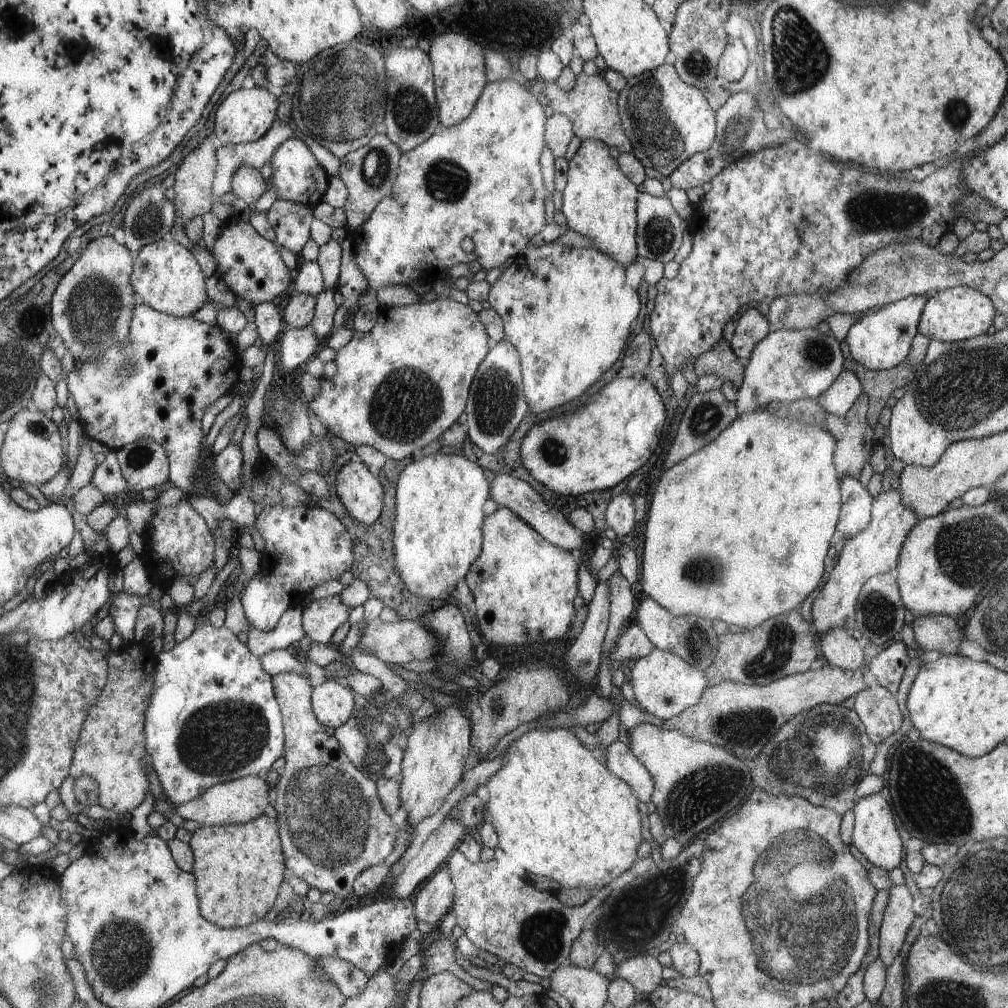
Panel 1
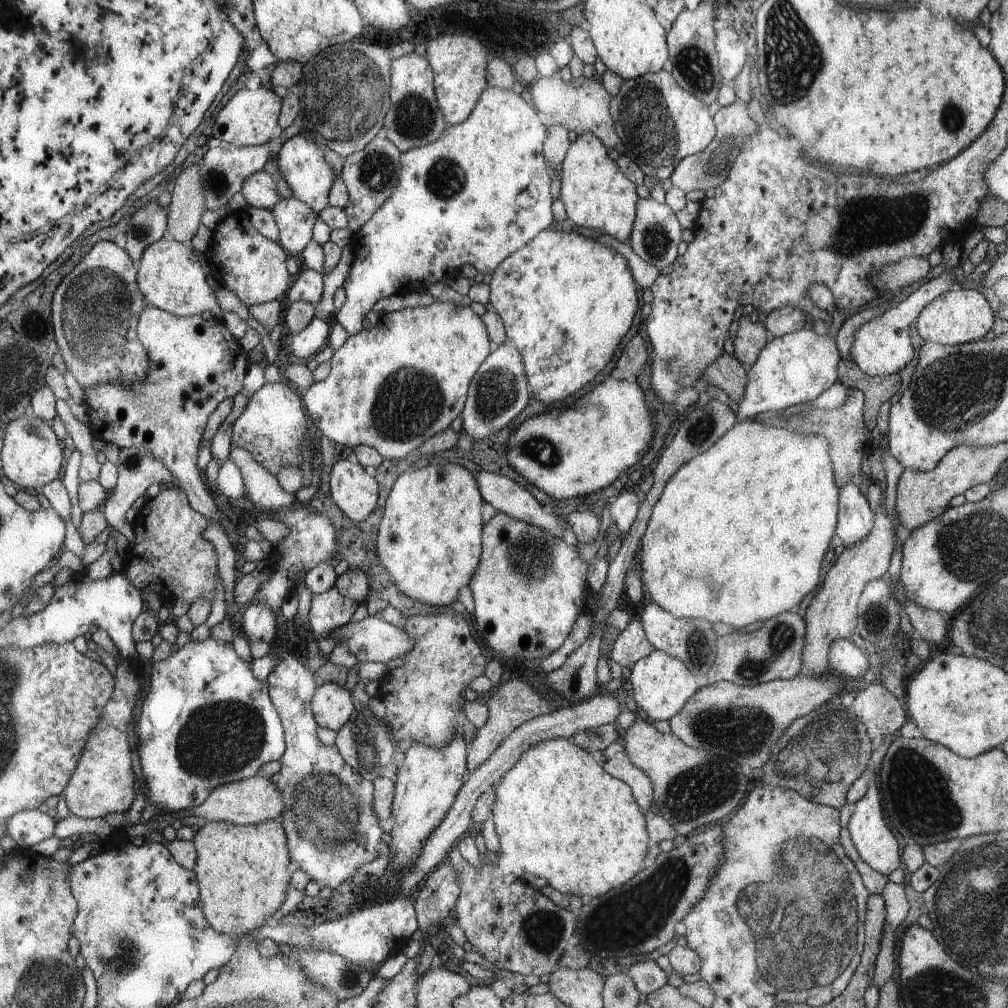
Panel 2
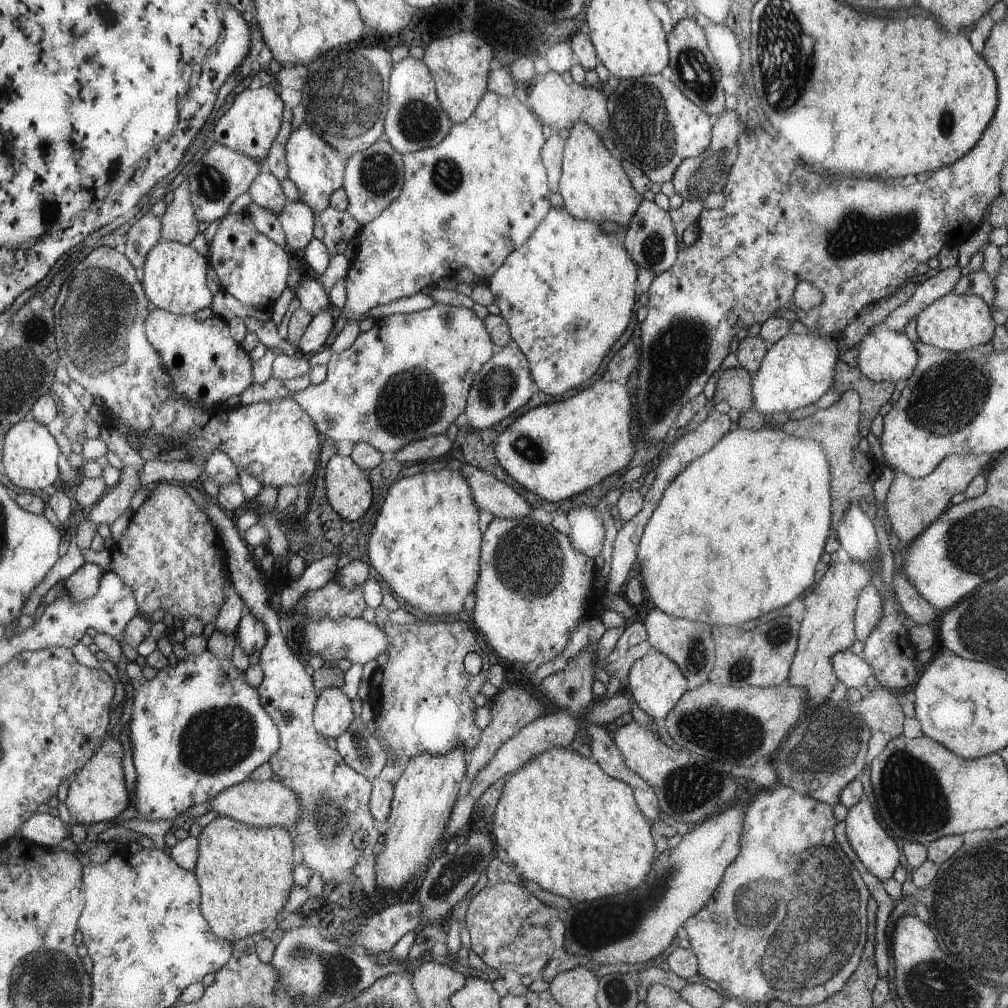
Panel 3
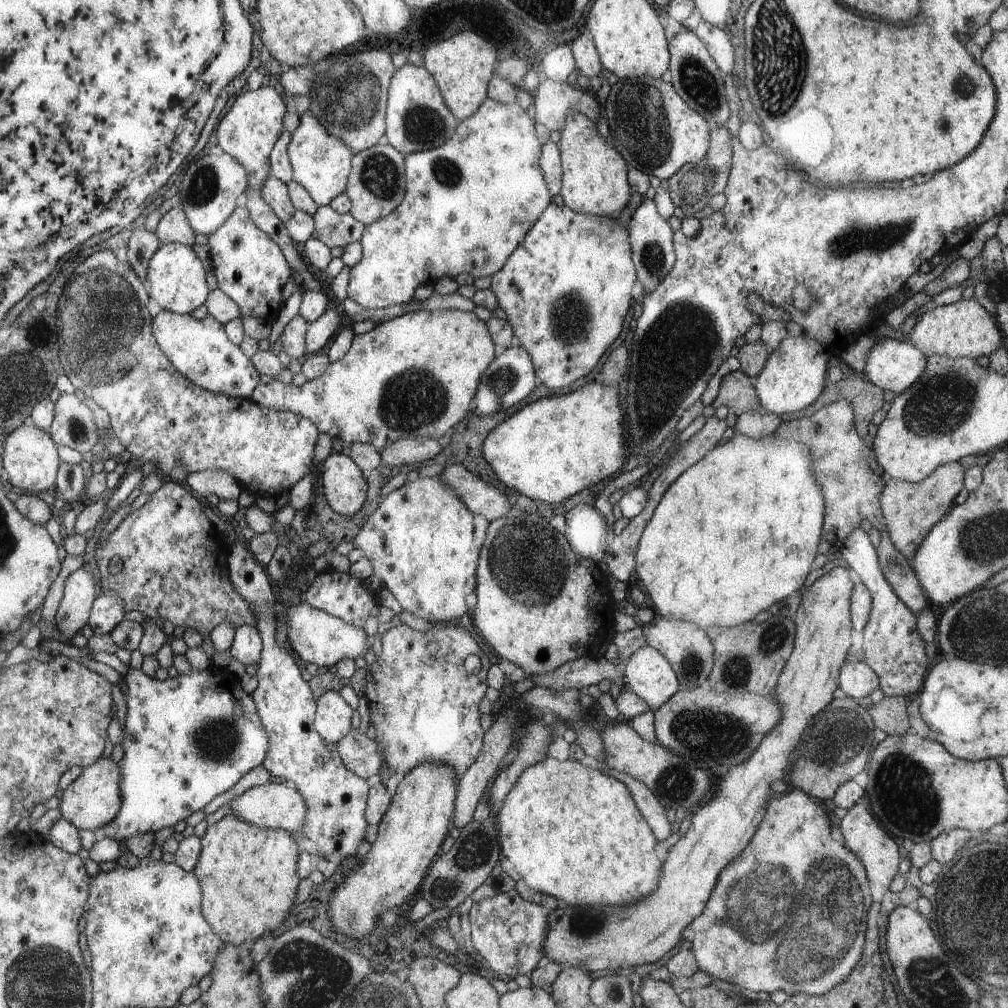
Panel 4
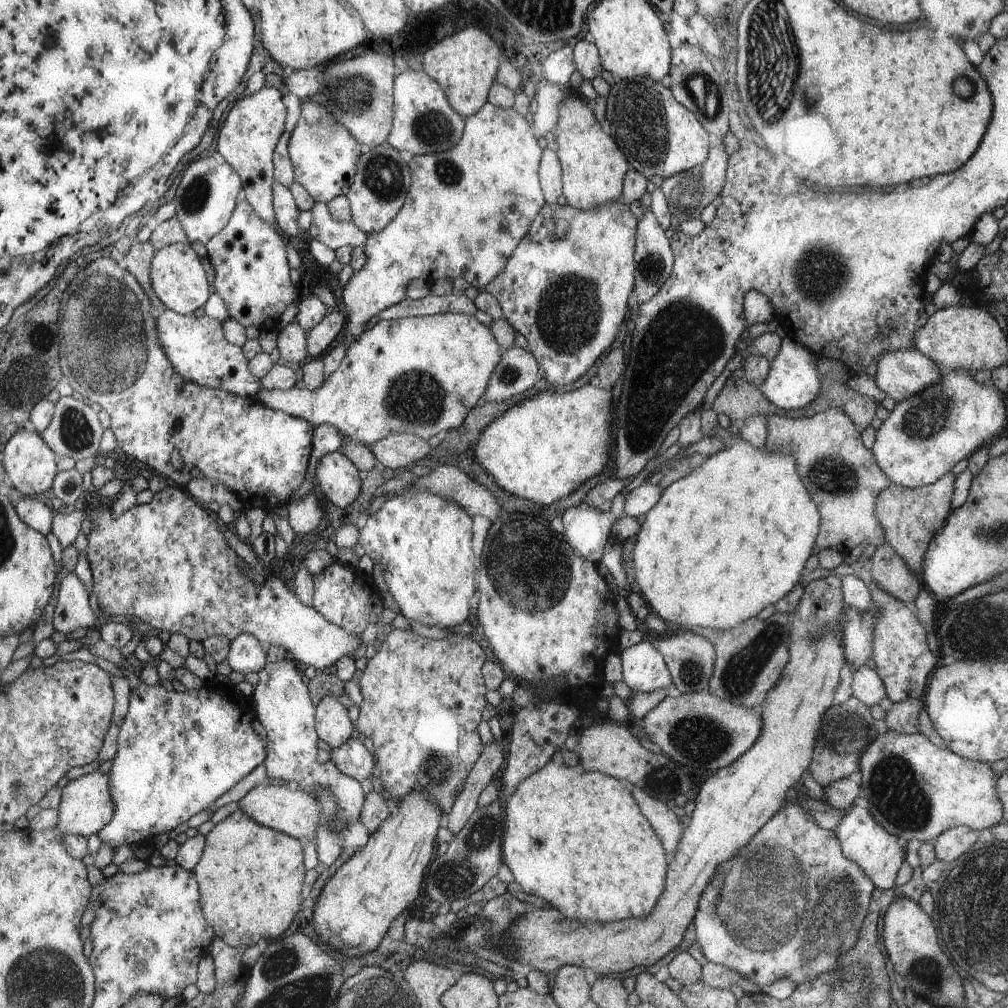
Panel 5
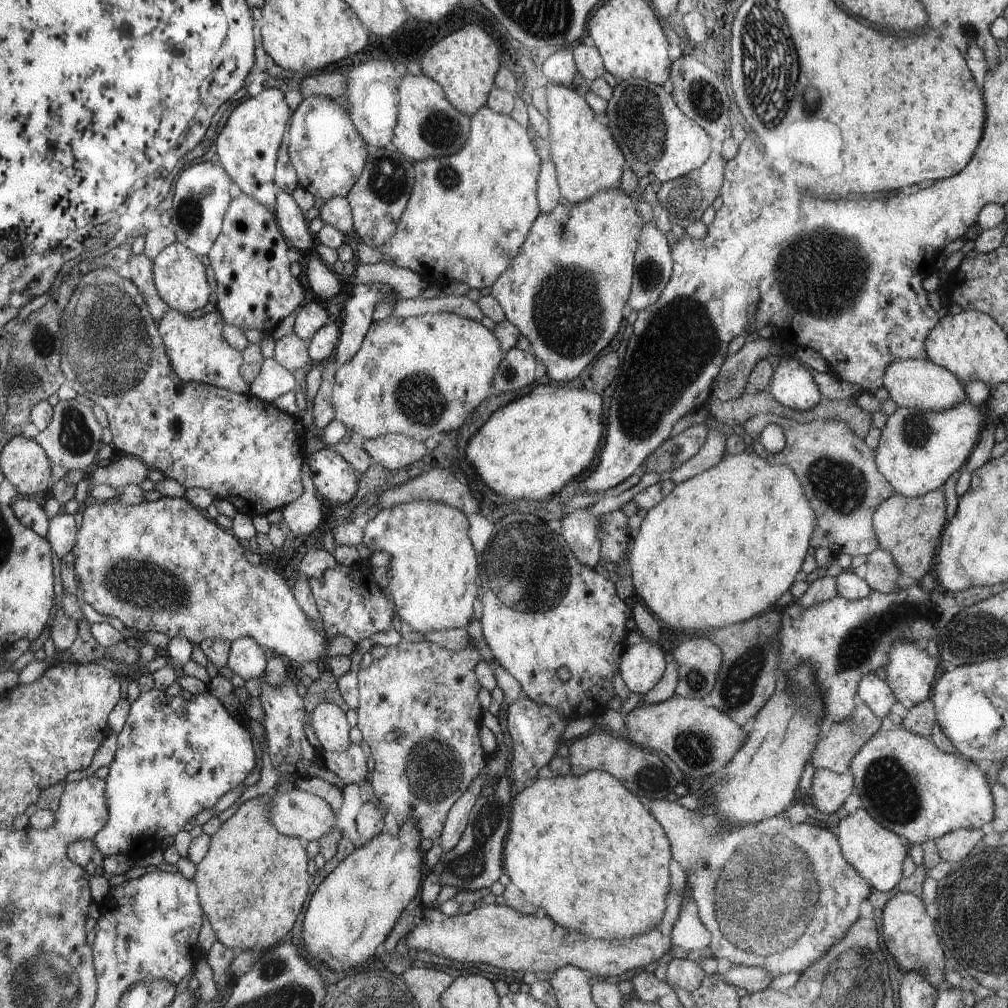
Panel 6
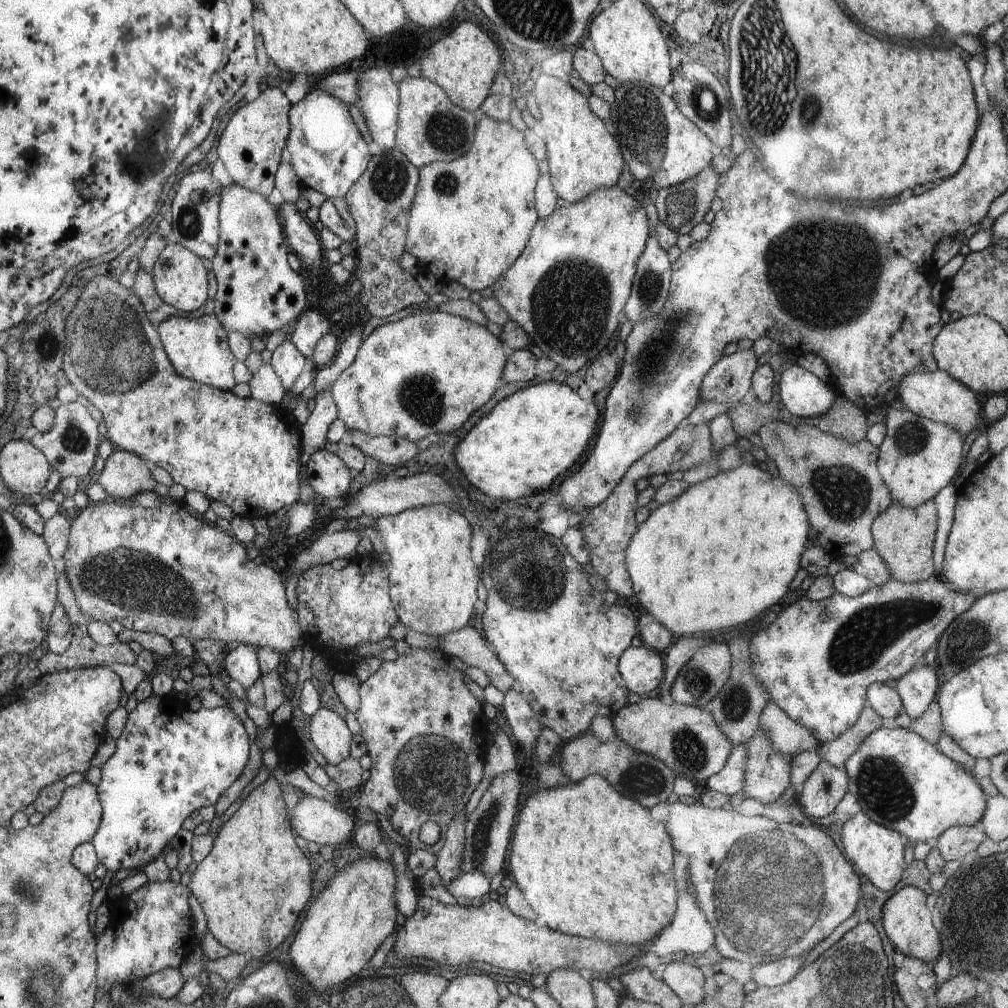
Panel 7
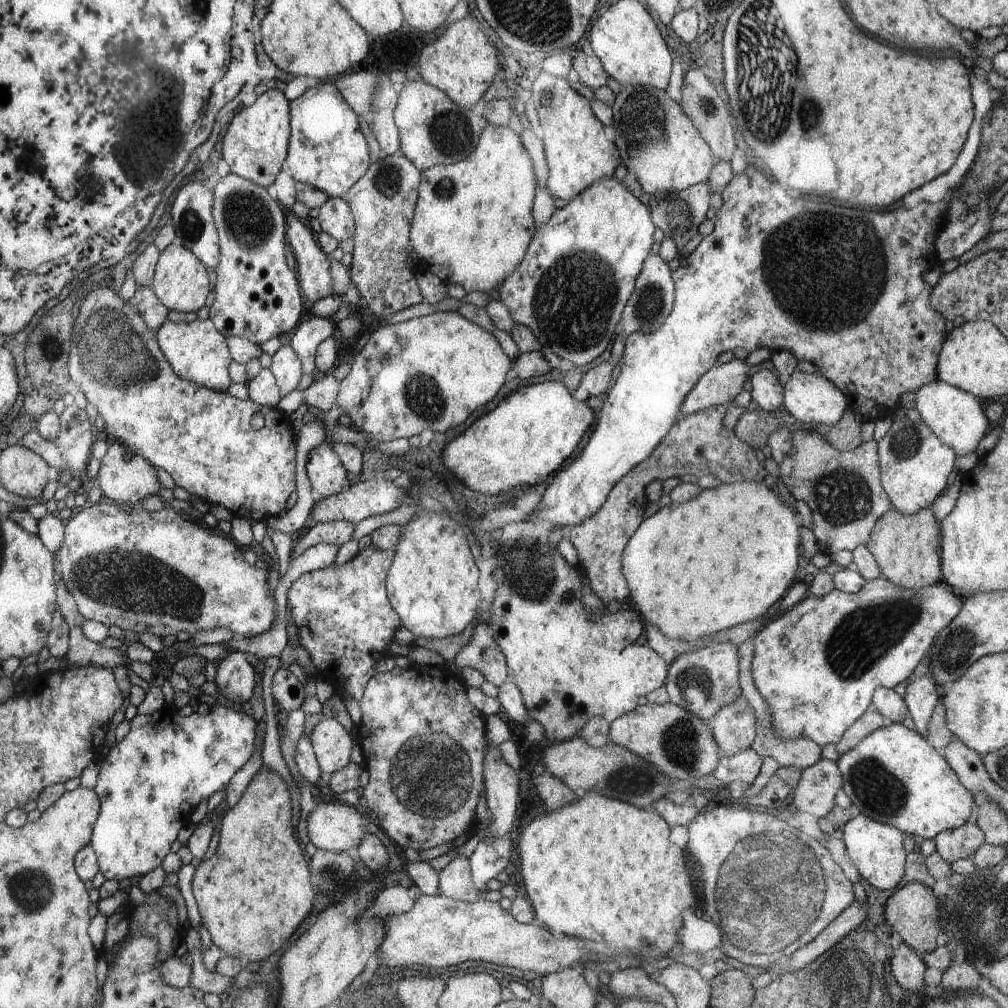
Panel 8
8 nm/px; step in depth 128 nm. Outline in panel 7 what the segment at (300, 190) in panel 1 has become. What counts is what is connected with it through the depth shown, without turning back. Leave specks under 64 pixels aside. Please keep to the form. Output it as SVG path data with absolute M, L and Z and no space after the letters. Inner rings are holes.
M318 87L313 88L290 109L290 124L292 124L292 130L290 130L289 144L286 145L287 161L302 186L314 188L314 190L322 192L326 198L345 197L352 186L364 176L371 160L368 144L364 142L356 124L352 122L347 104L330 94L329 91Z

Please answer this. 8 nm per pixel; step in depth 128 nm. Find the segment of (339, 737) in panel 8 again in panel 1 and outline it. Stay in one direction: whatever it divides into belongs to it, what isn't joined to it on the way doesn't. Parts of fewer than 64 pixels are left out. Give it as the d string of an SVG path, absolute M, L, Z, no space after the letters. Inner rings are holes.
M328 680L314 687L313 711L324 726L337 729L353 716L354 692L337 681Z

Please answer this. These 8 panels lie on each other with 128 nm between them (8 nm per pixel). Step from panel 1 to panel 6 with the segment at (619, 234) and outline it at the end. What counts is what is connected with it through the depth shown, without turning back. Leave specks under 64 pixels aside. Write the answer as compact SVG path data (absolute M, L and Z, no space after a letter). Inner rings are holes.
M548 82L545 87L549 113L544 122L550 122L551 161L557 172L562 198L578 204L598 192L618 189L623 168L628 164L610 130L596 120L596 113L576 90L555 82Z

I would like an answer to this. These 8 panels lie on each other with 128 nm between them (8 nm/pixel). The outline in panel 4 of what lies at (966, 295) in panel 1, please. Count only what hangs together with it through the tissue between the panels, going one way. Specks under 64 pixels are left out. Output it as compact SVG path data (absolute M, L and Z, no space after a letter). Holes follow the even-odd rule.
M974 298L935 307L922 314L906 337L911 345L927 355L946 355L951 359L968 357L976 361L980 356L989 357L994 351L1004 347L997 320Z

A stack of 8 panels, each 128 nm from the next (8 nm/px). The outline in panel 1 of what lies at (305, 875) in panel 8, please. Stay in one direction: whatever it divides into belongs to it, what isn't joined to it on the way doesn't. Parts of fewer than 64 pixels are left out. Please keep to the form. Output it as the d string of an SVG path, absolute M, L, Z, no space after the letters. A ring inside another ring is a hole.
M262 815L247 823L202 825L195 830L189 842L195 860L192 872L196 877L200 914L205 919L219 927L235 929L262 920L272 910L287 868L284 866L285 854L280 850L279 824L273 817Z

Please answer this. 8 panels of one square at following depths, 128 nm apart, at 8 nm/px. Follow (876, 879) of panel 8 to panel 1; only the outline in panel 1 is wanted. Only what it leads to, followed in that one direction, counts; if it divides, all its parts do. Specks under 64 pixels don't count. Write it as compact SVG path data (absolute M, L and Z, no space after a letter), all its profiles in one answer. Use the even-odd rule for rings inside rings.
M882 792L857 800L853 810L856 822L851 844L864 854L864 858L871 866L877 866L879 869L882 868L889 872L896 866L900 867L900 864L903 864L902 854L904 854L902 840L900 840L900 834L898 834L896 824L894 824L892 808L886 802L886 798L882 796Z

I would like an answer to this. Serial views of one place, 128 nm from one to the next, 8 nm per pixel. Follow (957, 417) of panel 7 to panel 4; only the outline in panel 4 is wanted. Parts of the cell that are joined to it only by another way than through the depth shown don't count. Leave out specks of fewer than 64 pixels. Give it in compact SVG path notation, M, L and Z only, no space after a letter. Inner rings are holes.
M888 339L874 346L864 372L872 384L898 396L920 380L926 365L928 356L924 356L918 347L902 344L899 339Z

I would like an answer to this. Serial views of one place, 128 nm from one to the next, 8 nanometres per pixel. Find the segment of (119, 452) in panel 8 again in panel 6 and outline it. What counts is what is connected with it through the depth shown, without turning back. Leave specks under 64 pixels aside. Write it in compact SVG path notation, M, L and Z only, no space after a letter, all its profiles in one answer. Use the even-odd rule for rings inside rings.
M115 453L107 466L95 468L91 476L94 484L111 486L120 493L125 486L144 482L148 470L150 467L141 459Z

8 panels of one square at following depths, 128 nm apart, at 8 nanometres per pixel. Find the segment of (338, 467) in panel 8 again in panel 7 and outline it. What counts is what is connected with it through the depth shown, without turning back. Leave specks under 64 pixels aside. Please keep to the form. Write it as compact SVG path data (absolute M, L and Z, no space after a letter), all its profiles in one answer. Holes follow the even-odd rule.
M328 449L317 450L307 462L308 482L322 498L340 498L350 492L352 472L342 458Z

